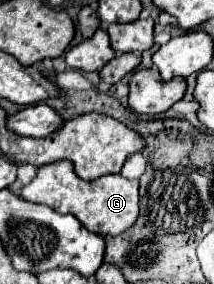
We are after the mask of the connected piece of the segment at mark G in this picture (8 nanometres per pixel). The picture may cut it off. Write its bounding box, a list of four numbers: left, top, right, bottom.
[22,161,140,235]

